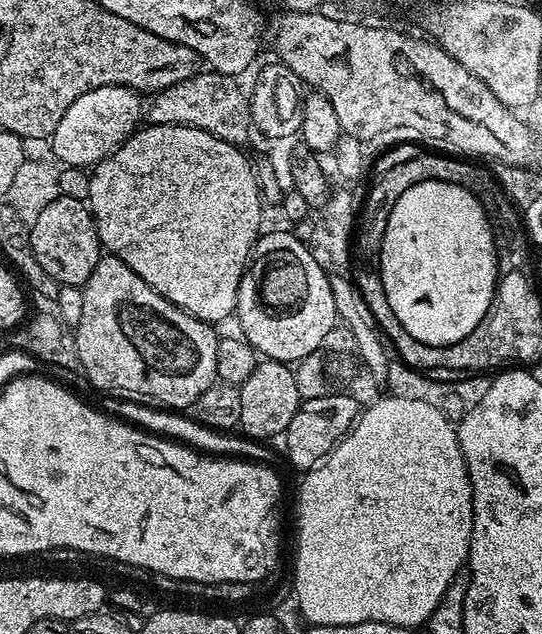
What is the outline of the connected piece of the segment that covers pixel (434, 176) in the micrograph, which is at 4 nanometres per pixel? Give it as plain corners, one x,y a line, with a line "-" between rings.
401,142
392,147
388,154
380,153
375,159
369,178
371,187
366,187
361,213
357,218
357,230
367,230
367,226
371,226
371,234
380,234
382,237
385,236
385,224
389,224
389,212
393,212
393,204
397,204
397,200
401,200
401,195
413,188
413,184
437,180
463,186
463,174
459,174
459,170
472,170
476,166
474,161
448,156
413,142

